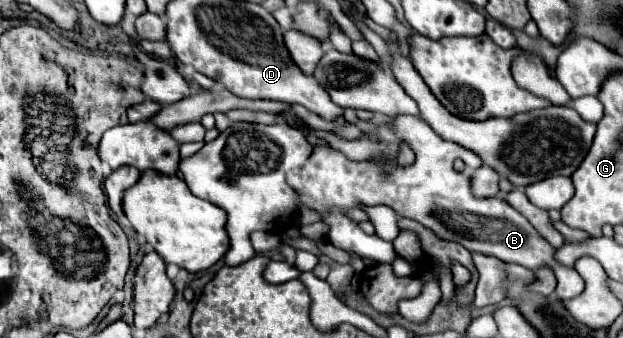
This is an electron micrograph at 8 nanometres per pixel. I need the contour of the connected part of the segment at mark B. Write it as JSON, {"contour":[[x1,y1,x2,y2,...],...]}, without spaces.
{"contour":[[400,115,394,119,394,133,404,139,416,153,416,161,408,167,400,167,396,161,386,163,386,159,366,159,352,161,342,151,314,145,312,155,300,167,288,173,288,185,296,189,300,203,322,215,322,223,330,225,326,237,338,249,352,251,360,257,370,257,377,263,391,263,397,257,392,242,380,239,376,234,366,235,356,221,352,221,346,211,360,205,388,205,401,216,413,219,432,230,442,239,456,241,472,253,492,255,500,261,518,263,528,269,550,267,558,279,556,295,560,299,574,299,584,291,584,279,574,267,558,265,554,261,554,247,502,197,476,197,472,193,470,175,454,169,454,159,482,163,482,159,456,143,448,143,438,137,426,121,418,117]]}

